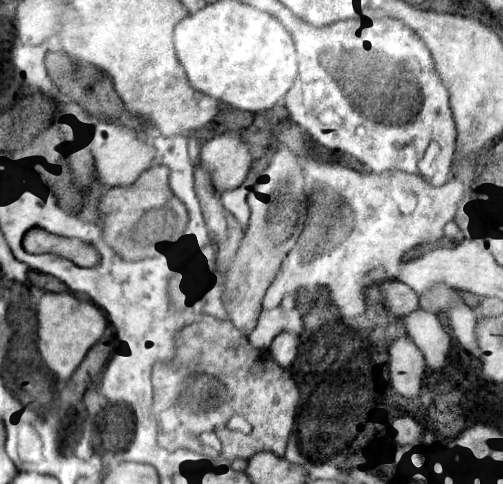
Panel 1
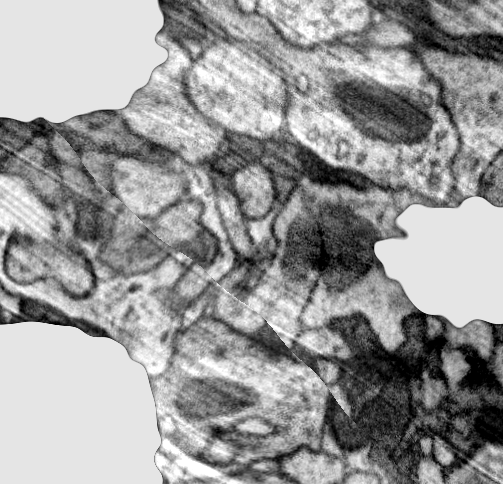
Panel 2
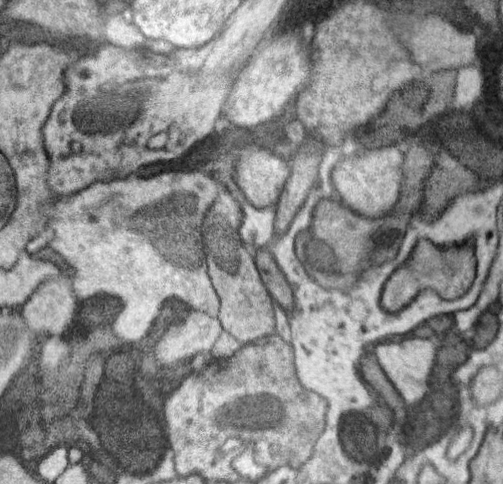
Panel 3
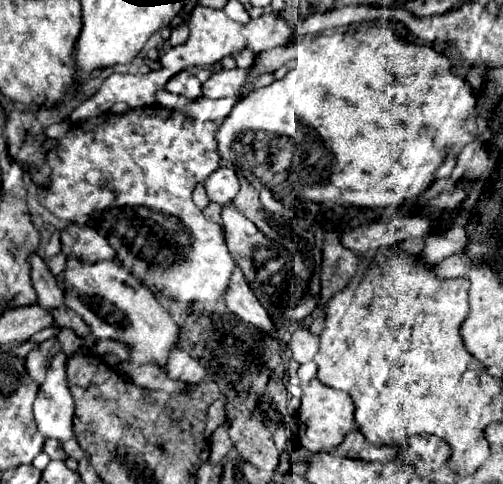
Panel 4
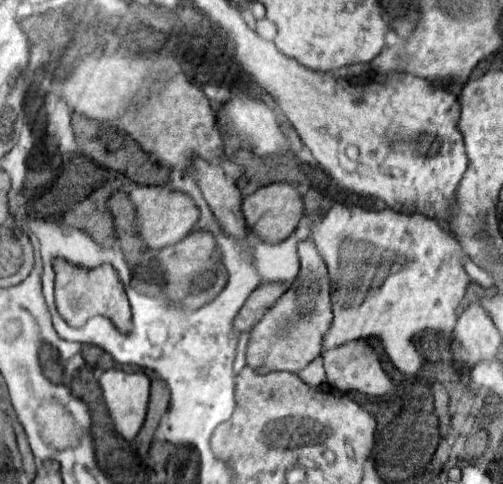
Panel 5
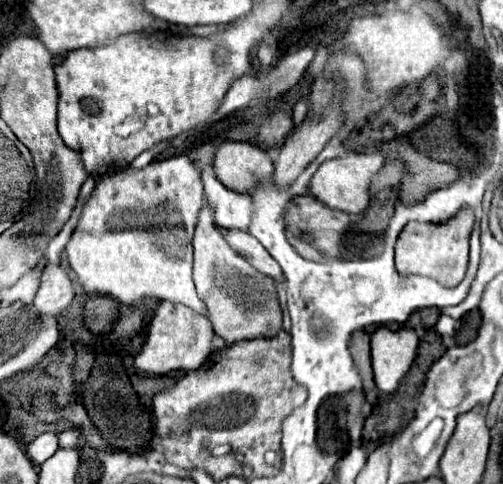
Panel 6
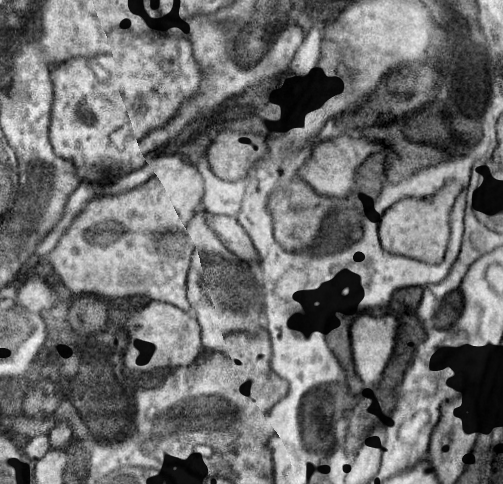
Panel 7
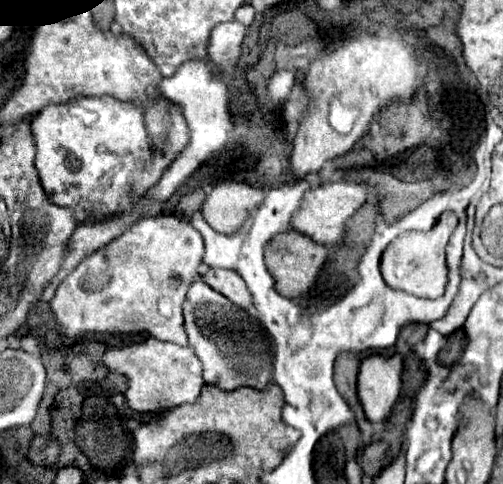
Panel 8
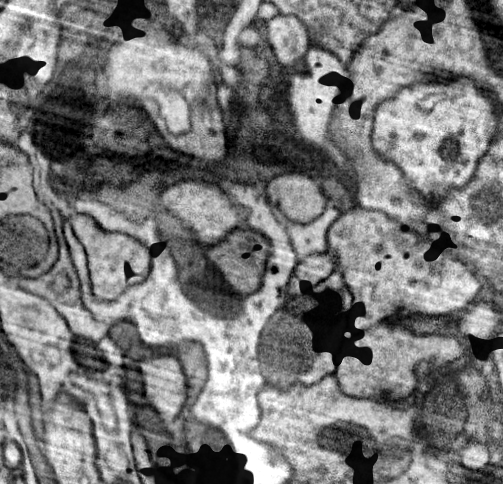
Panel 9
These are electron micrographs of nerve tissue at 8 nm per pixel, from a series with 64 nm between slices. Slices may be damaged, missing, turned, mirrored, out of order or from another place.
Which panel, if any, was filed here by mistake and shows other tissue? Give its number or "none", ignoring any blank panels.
4

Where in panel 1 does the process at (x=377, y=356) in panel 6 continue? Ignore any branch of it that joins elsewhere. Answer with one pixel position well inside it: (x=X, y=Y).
(x=66, y=326)

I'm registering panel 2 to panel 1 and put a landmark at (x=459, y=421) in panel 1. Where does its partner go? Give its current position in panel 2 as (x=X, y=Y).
(x=471, y=441)

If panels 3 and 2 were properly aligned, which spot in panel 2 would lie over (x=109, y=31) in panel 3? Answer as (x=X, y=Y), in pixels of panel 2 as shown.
(x=399, y=34)

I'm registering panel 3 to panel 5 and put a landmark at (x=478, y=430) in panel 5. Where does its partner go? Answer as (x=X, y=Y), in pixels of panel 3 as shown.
(x=48, y=407)

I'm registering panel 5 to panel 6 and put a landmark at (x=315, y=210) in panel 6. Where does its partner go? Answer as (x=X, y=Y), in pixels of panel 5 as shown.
(x=199, y=245)

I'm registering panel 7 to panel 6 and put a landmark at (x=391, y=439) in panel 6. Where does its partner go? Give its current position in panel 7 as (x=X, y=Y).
(x=384, y=435)

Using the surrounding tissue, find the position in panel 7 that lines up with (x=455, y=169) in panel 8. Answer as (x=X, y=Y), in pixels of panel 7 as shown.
(x=457, y=131)

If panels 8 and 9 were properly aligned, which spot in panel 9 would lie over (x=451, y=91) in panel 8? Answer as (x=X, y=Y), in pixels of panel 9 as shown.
(x=64, y=101)

